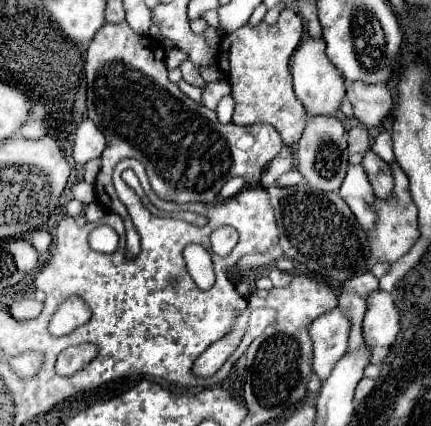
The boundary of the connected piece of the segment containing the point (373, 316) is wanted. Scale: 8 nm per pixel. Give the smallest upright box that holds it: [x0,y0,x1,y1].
[363,293,399,365]

